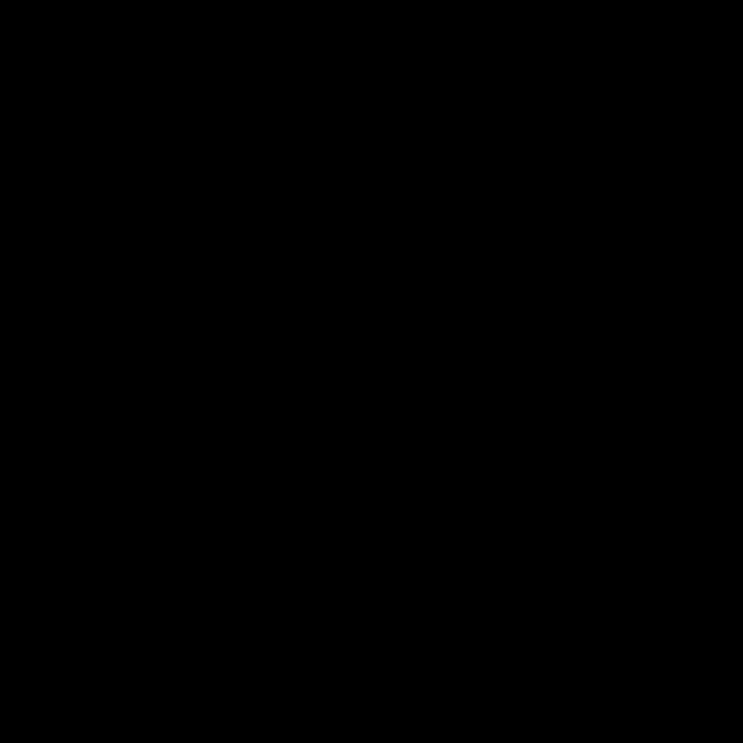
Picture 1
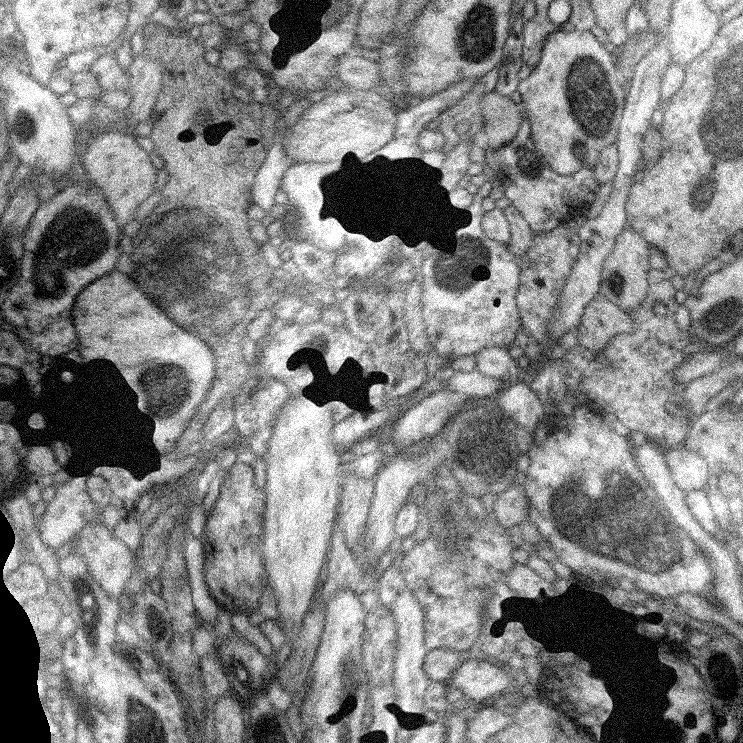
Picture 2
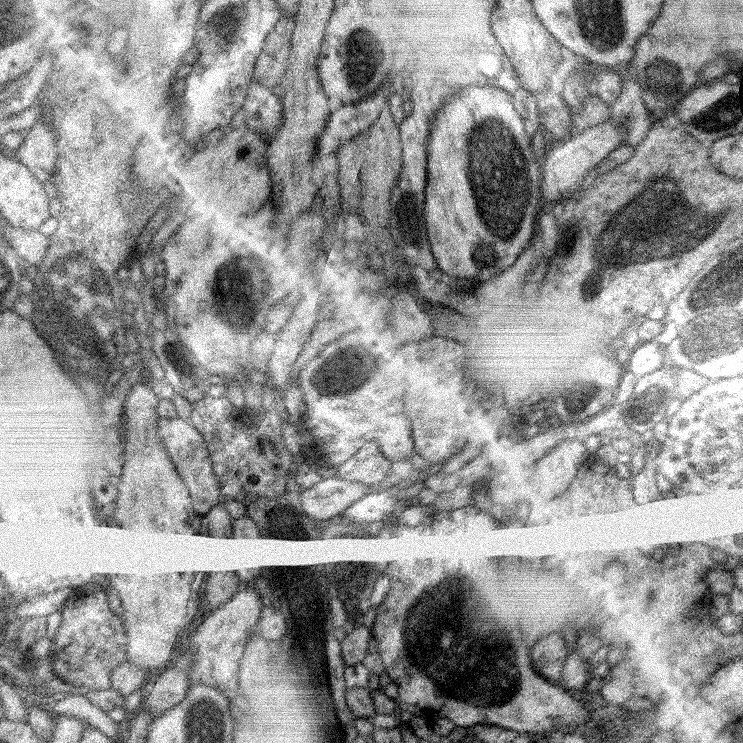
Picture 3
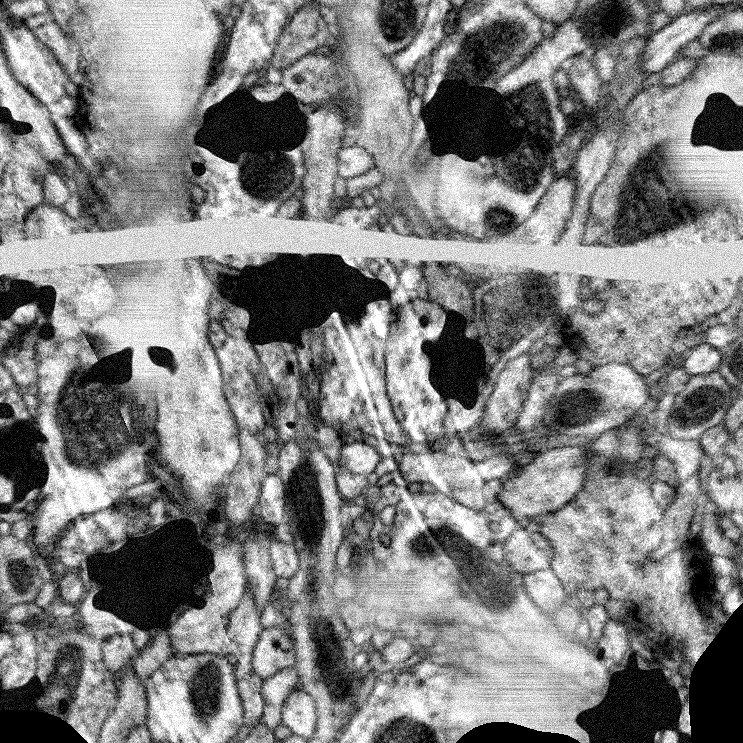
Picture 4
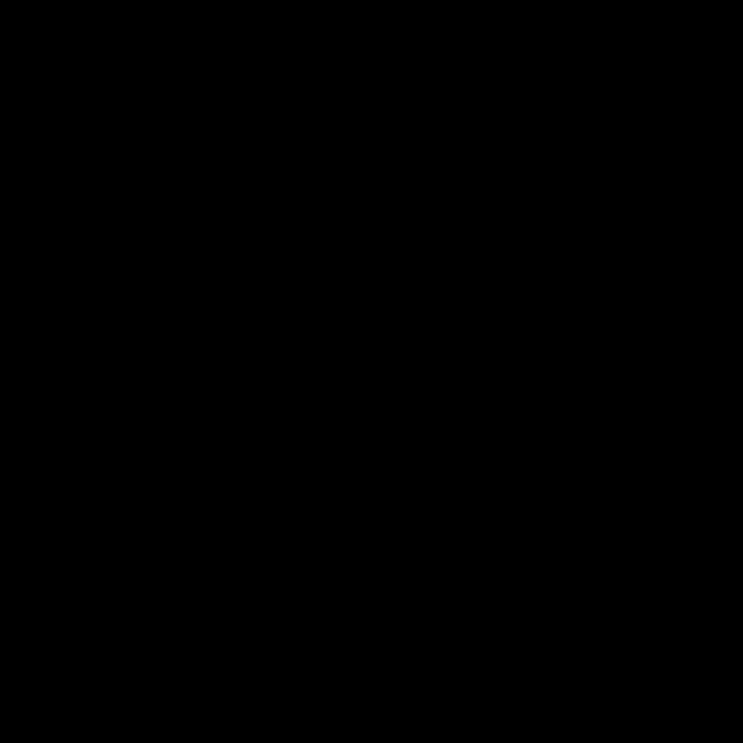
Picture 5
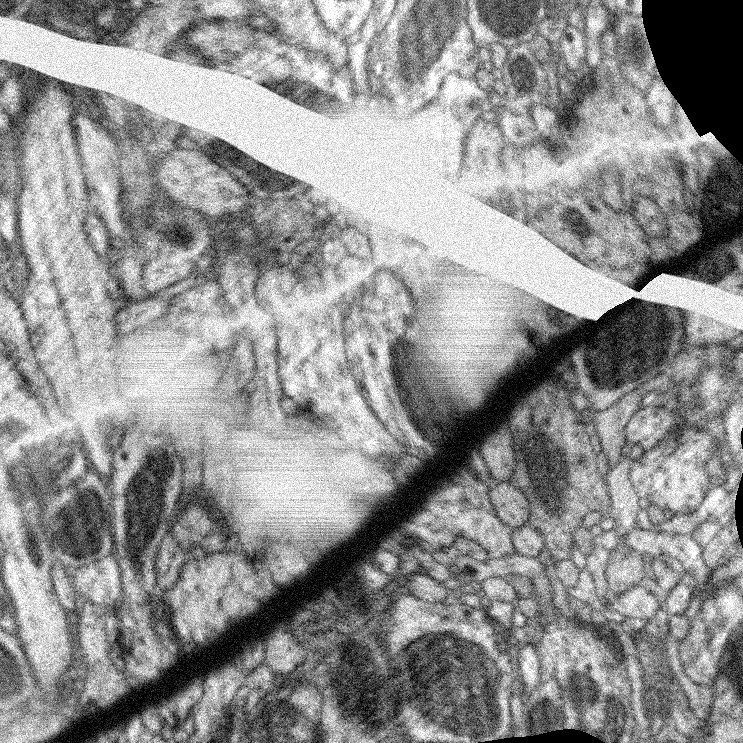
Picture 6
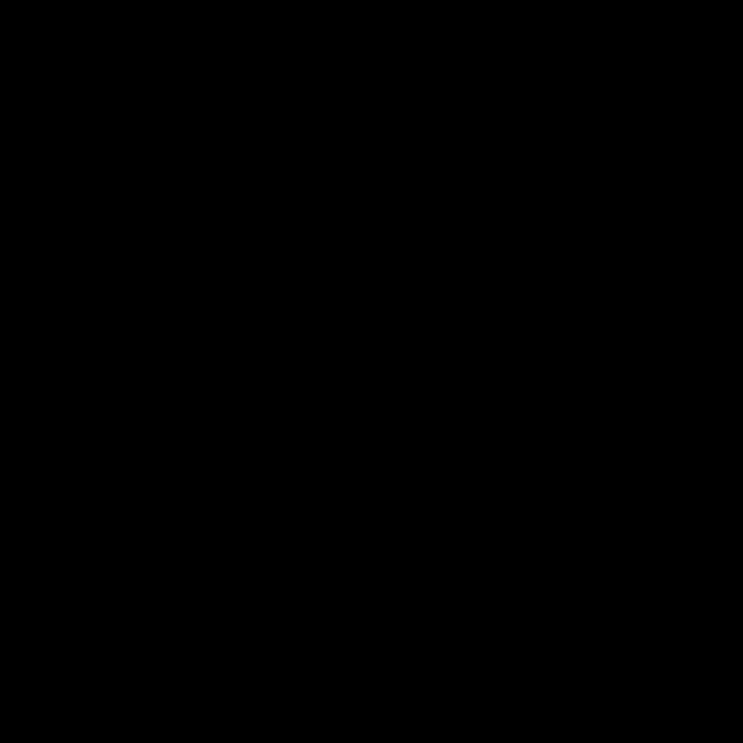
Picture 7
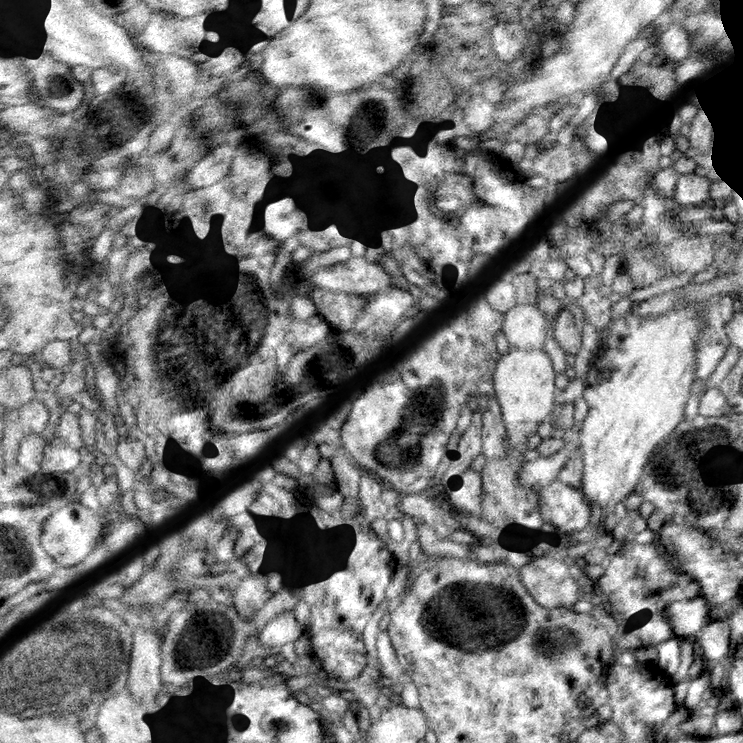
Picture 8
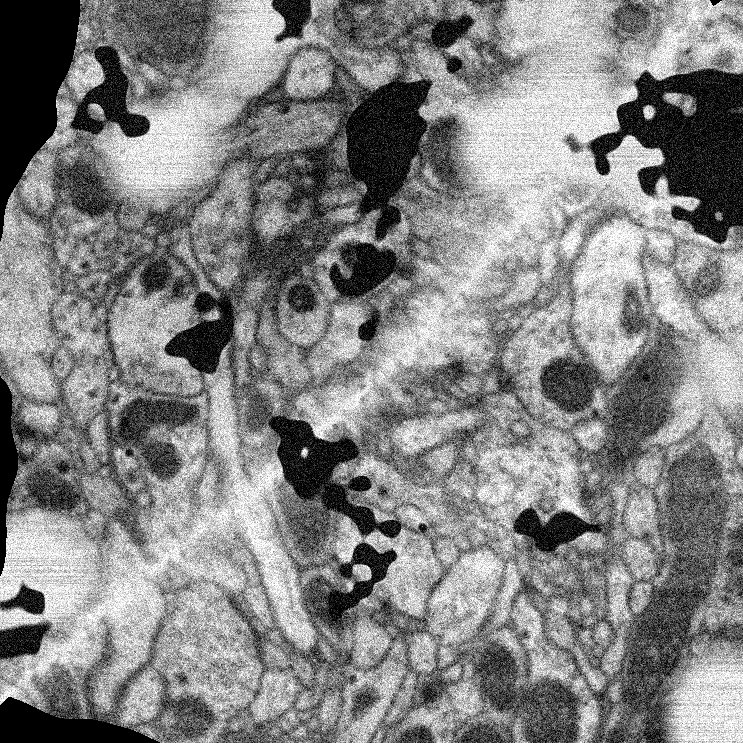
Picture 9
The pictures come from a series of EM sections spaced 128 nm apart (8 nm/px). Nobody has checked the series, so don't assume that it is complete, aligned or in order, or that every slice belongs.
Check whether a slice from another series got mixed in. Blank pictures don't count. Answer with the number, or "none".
8

